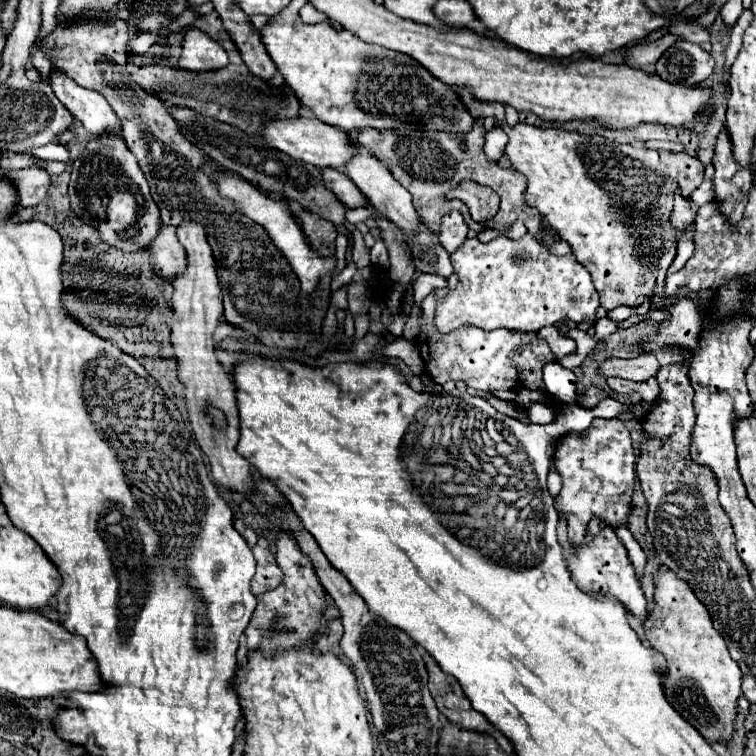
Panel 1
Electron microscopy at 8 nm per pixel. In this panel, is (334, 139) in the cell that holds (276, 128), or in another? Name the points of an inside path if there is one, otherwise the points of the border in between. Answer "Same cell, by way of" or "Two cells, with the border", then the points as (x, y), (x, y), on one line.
Same cell, by way of (305, 141)

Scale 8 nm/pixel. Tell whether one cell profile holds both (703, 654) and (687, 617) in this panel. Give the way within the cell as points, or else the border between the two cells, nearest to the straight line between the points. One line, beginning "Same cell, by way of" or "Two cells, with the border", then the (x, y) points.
Same cell, by way of (692, 652)

